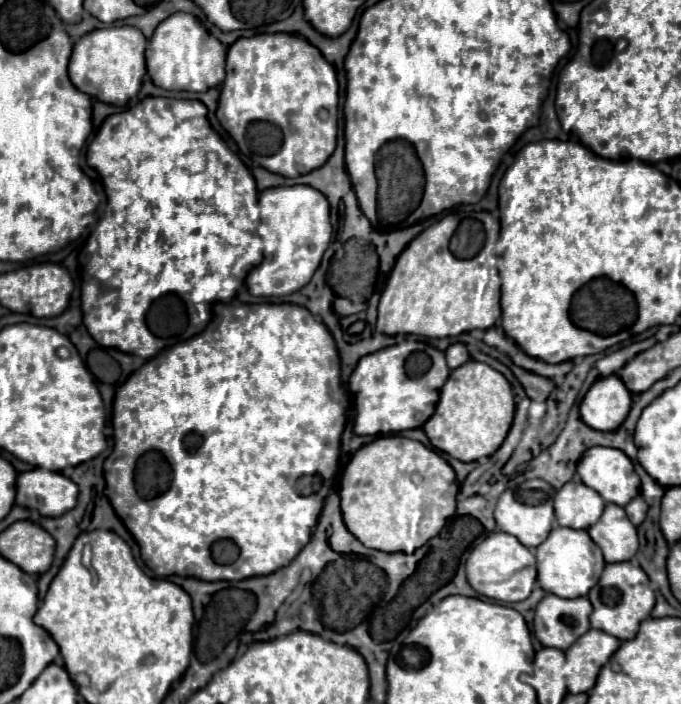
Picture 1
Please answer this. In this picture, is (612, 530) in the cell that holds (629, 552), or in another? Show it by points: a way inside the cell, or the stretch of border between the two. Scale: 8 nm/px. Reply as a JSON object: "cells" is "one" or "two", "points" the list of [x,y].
{"cells":"one","points":[[619,544]]}

